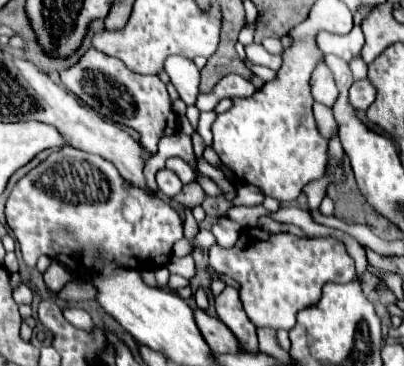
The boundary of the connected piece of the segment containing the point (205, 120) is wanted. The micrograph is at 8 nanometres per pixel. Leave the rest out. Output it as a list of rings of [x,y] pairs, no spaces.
[[[202,112],[199,117],[197,132],[202,137],[206,146],[210,146],[212,144],[213,135],[211,132],[211,126],[216,118],[216,112]]]

